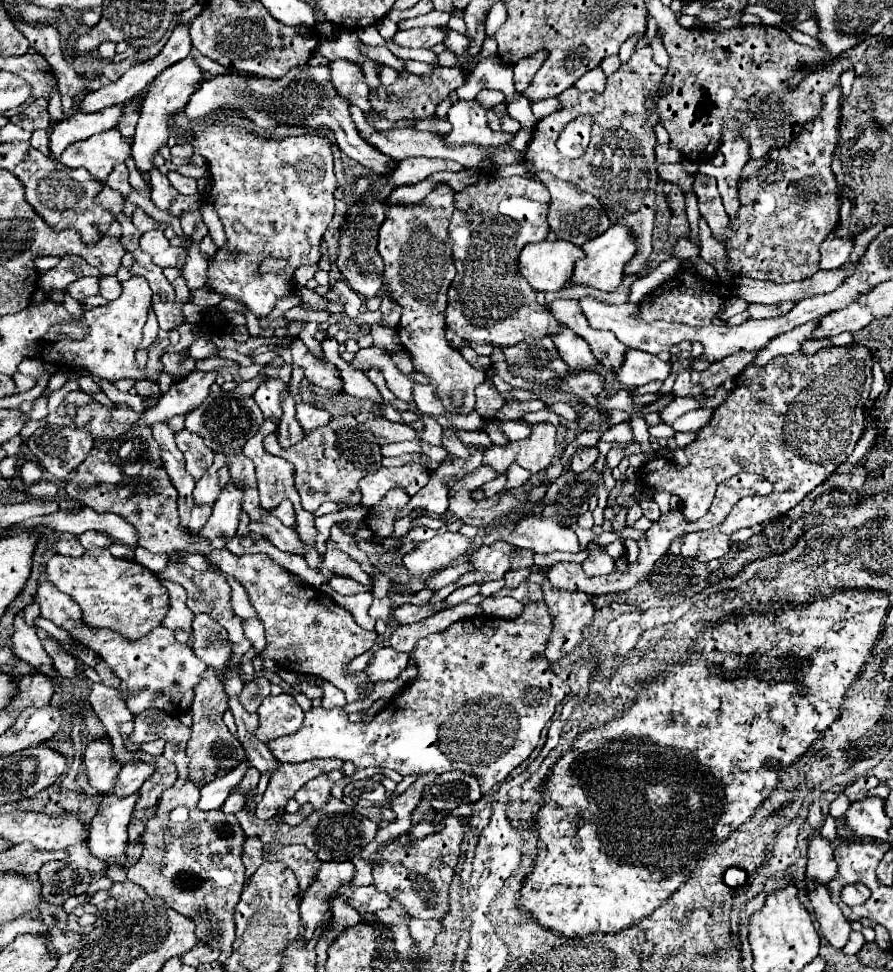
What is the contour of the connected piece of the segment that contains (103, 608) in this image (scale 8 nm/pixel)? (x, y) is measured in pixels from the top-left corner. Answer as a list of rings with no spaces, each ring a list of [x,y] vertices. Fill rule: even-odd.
[[[91,548],[79,558],[55,554],[47,562],[47,580],[79,604],[85,624],[111,628],[133,640],[161,626],[161,620],[169,612],[169,592],[161,580],[141,564],[115,558],[105,548]]]

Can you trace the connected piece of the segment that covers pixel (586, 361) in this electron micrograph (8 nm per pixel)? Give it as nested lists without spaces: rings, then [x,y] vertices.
[[[561,324],[559,332],[551,336],[555,340],[555,348],[559,348],[559,356],[563,356],[565,364],[571,370],[597,370],[599,362],[591,354],[587,342],[573,334],[565,324]]]

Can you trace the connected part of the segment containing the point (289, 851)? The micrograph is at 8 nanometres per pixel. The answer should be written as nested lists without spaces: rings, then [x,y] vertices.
[[[265,844],[263,848],[263,858],[269,862],[283,862],[287,868],[295,872],[295,878],[299,880],[299,888],[307,890],[307,886],[313,882],[317,870],[319,870],[319,860],[317,856],[307,850],[305,846],[283,846],[283,844]]]

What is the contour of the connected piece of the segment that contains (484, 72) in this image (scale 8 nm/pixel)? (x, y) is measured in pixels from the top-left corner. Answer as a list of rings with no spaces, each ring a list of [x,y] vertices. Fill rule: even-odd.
[[[487,58],[467,76],[467,82],[457,90],[457,96],[463,100],[473,100],[485,88],[503,90],[505,98],[511,98],[515,94],[513,68],[505,66],[499,58]]]

